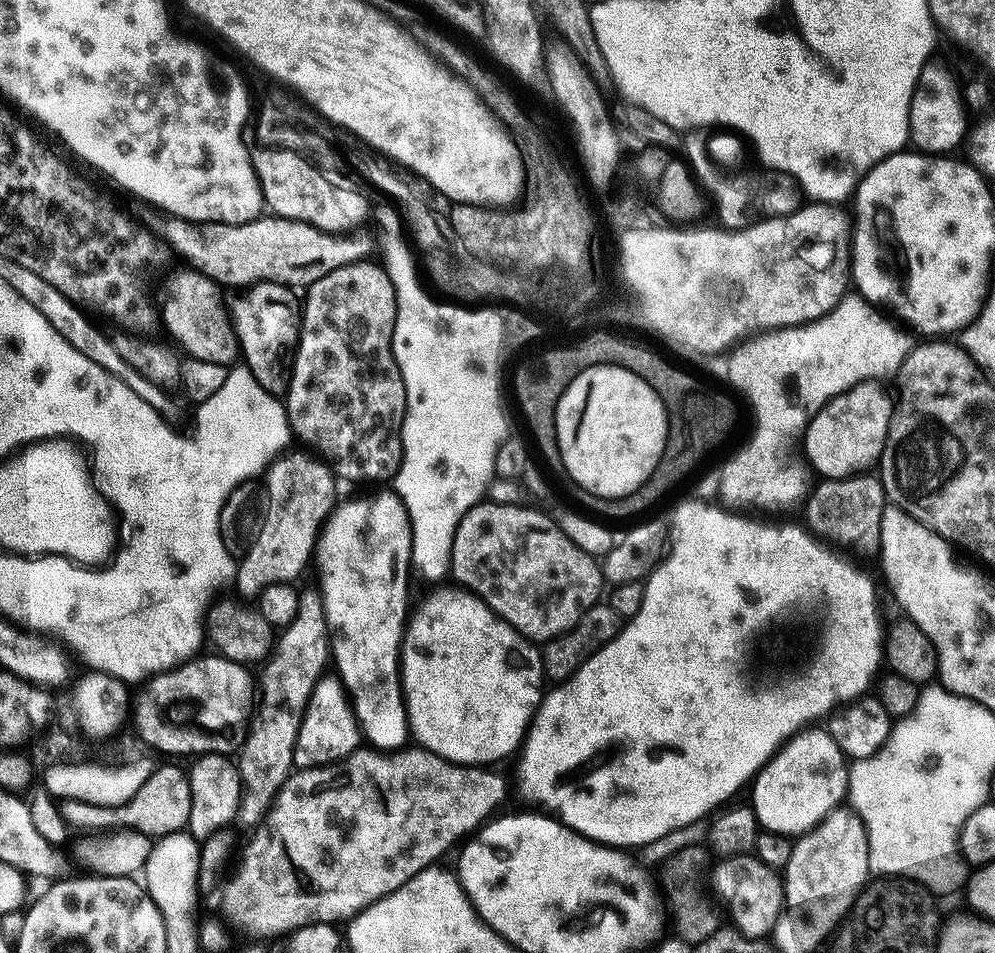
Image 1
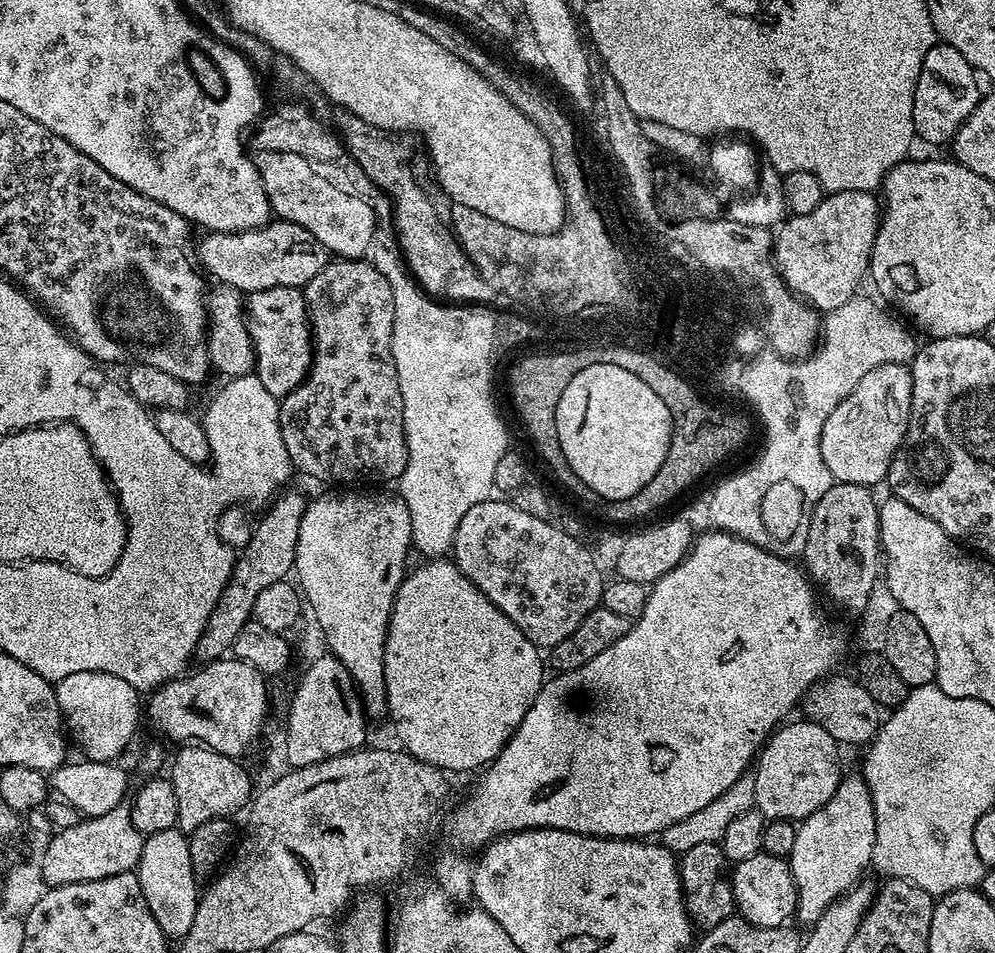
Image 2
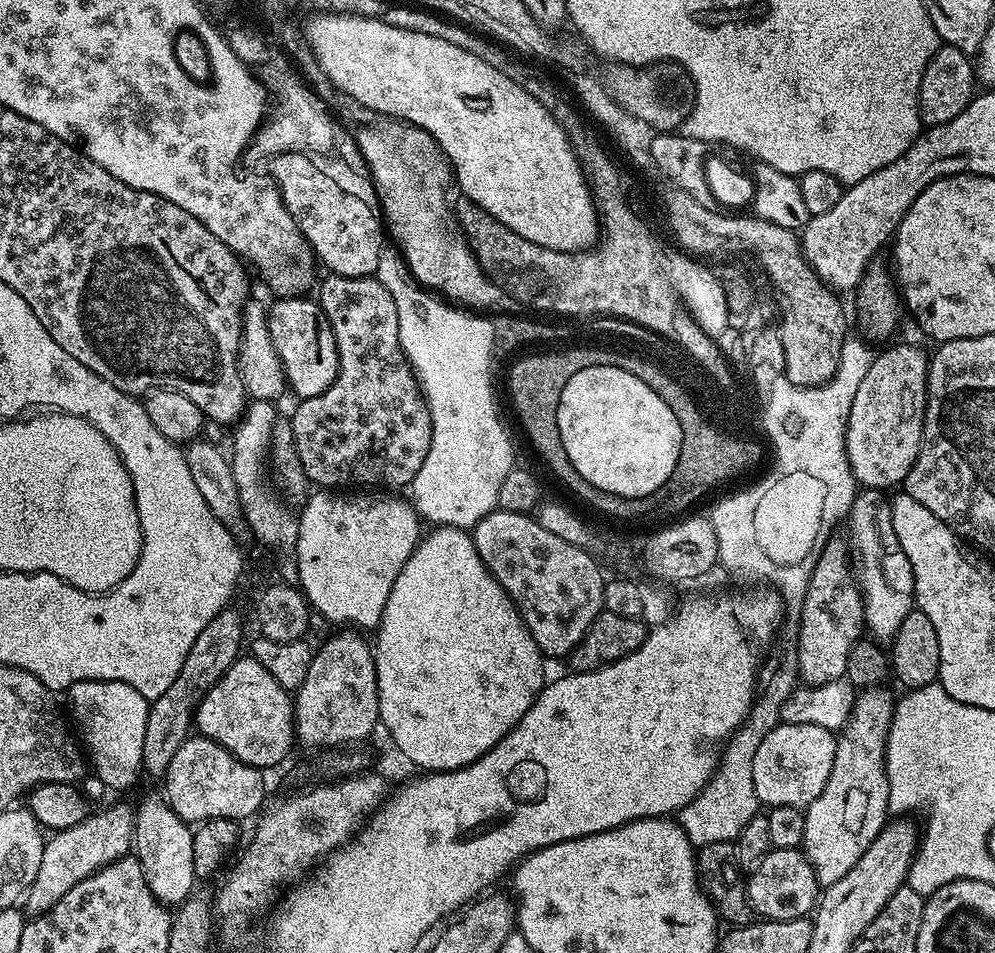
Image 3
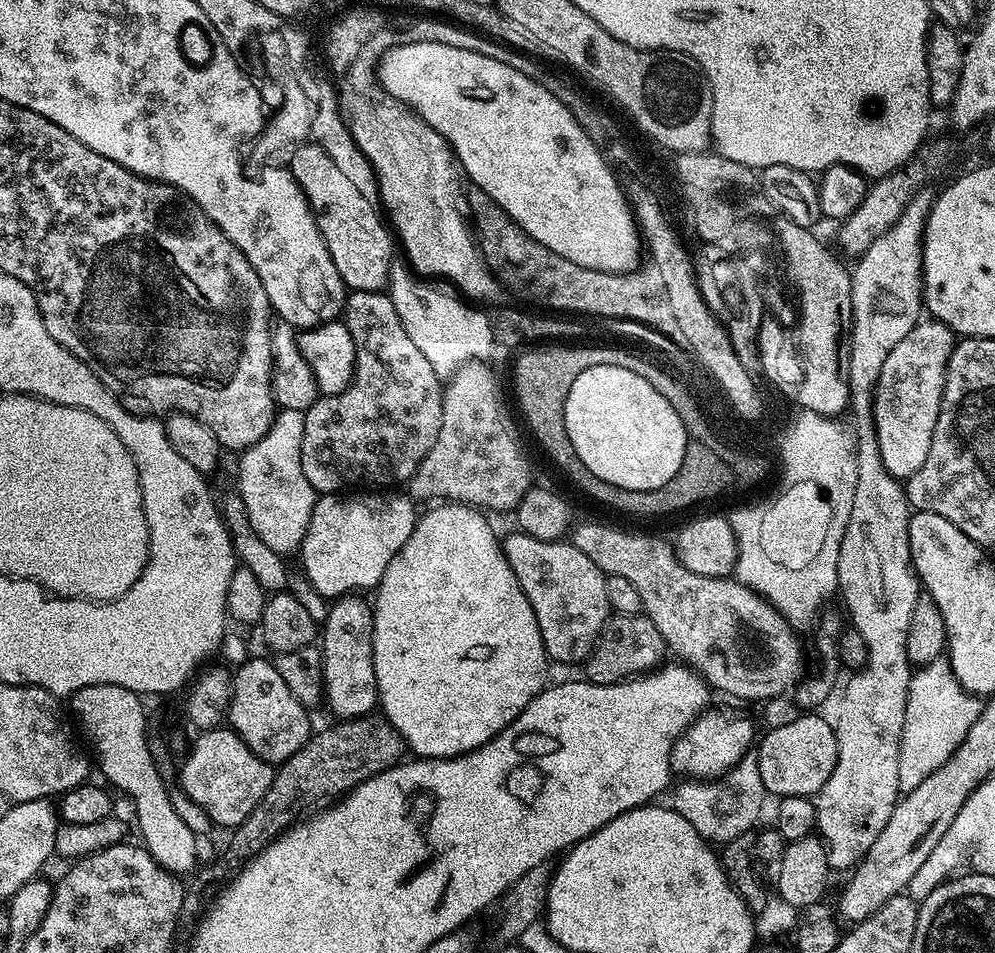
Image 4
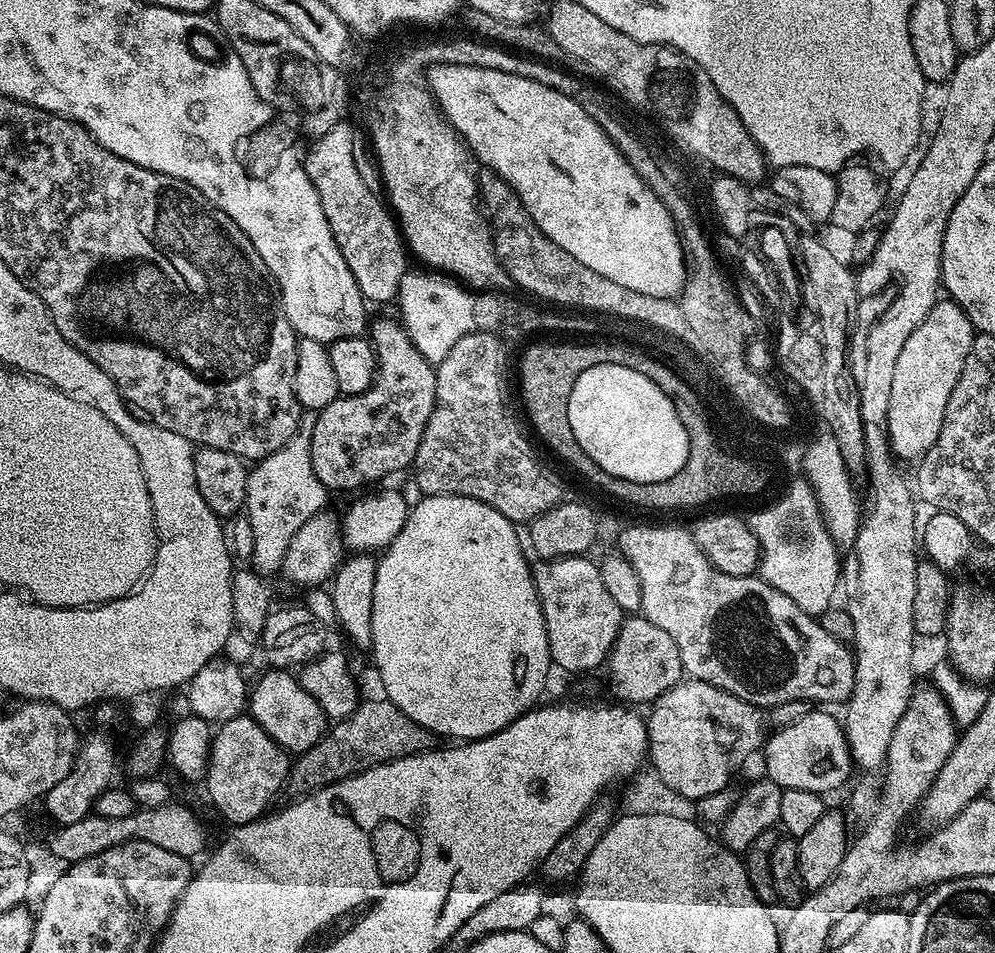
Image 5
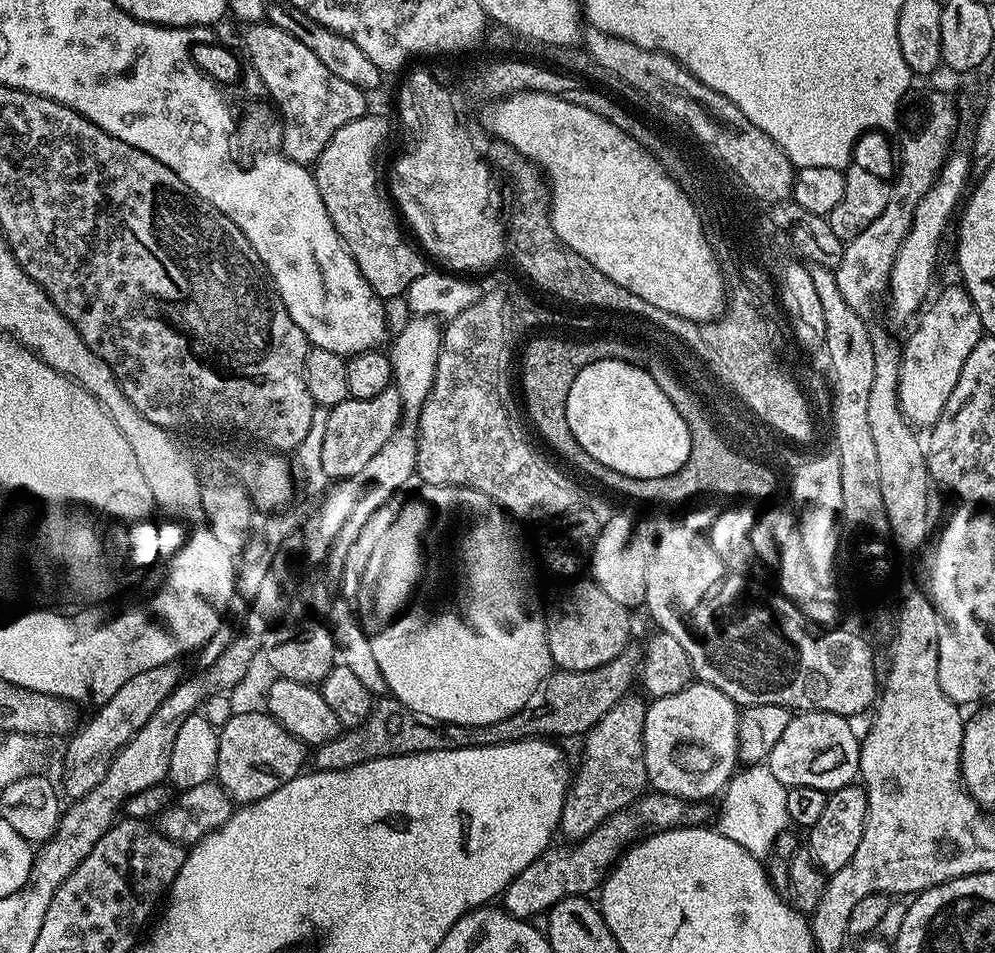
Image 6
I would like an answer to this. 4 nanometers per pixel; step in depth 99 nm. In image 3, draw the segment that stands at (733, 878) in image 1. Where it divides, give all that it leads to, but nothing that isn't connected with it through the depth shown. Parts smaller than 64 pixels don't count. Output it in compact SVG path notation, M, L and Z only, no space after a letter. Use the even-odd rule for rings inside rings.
M772 848L756 861L751 871L752 877L747 877L746 887L752 911L757 917L765 920L802 920L815 909L818 903L816 875L812 870L812 863L804 857L800 848Z

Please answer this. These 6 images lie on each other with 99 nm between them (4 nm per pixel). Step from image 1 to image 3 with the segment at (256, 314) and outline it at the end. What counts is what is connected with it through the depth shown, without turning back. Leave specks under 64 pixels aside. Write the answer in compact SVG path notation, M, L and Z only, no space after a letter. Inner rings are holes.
M303 295L286 296L277 299L275 301L277 304L268 308L268 329L272 345L280 359L287 387L300 400L314 398L318 394L322 394L332 385L338 374L338 346L334 338L334 330L330 330L330 322L324 311L320 309L319 303L315 299L304 299L308 298Z

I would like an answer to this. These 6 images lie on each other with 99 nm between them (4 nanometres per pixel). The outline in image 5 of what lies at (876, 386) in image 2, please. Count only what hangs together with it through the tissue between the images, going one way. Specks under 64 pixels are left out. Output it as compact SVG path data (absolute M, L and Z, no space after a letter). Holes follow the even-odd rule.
M940 298L918 330L906 338L906 346L902 346L898 363L894 366L894 382L890 382L888 411L888 442L901 461L919 461L930 446L934 446L938 430L942 430L946 402L950 402L950 394L954 394L954 386L962 374L962 366L966 366L970 346L977 335L962 306L950 298Z

